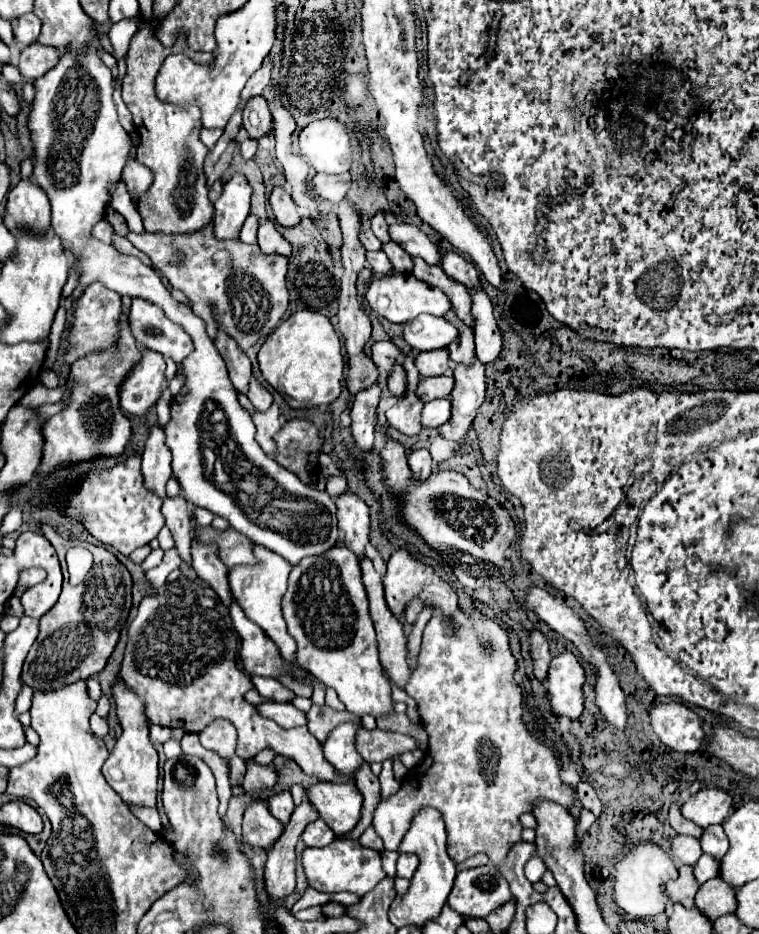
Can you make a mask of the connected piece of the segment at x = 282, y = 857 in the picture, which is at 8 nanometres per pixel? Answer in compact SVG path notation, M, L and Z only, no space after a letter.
M303 800L291 814L281 836L267 850L269 860L265 864L265 888L271 898L285 898L295 890L295 844L305 826L315 818L317 812L307 800Z

